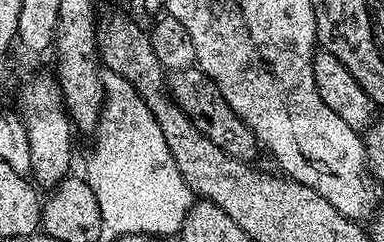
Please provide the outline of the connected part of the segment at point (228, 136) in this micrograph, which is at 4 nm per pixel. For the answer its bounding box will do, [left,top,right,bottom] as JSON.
[166,65,261,164]

